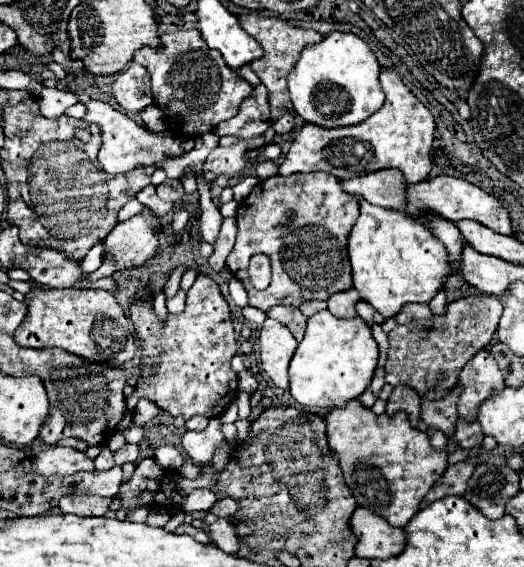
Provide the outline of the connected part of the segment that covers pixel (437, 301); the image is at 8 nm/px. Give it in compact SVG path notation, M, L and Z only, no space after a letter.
M441 289L431 300L431 302L429 303L429 307L432 313L441 315L441 313L445 312L447 303L448 301L446 300L445 290Z

